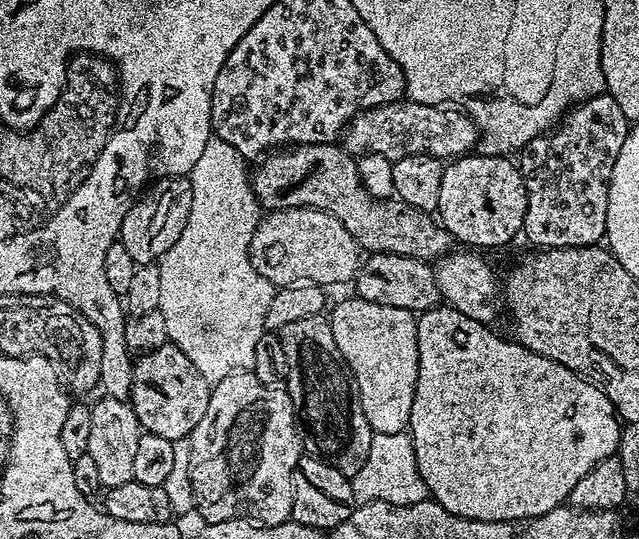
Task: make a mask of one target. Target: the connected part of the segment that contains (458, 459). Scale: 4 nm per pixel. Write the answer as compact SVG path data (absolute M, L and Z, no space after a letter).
M437 305L429 311L419 312L416 320L418 333L418 381L414 389L414 405L410 409L408 431L412 438L414 457L418 471L428 490L429 496L436 500L442 509L454 513L458 517L477 519L478 521L527 521L537 519L542 513L550 513L550 509L561 506L567 500L568 494L606 457L617 454L620 446L621 420L616 414L616 407L606 397L601 387L583 379L578 373L566 369L566 365L558 365L558 361L550 361L522 344L503 339L492 332L493 328L487 323L479 323L466 313L458 313L458 309L447 305Z

